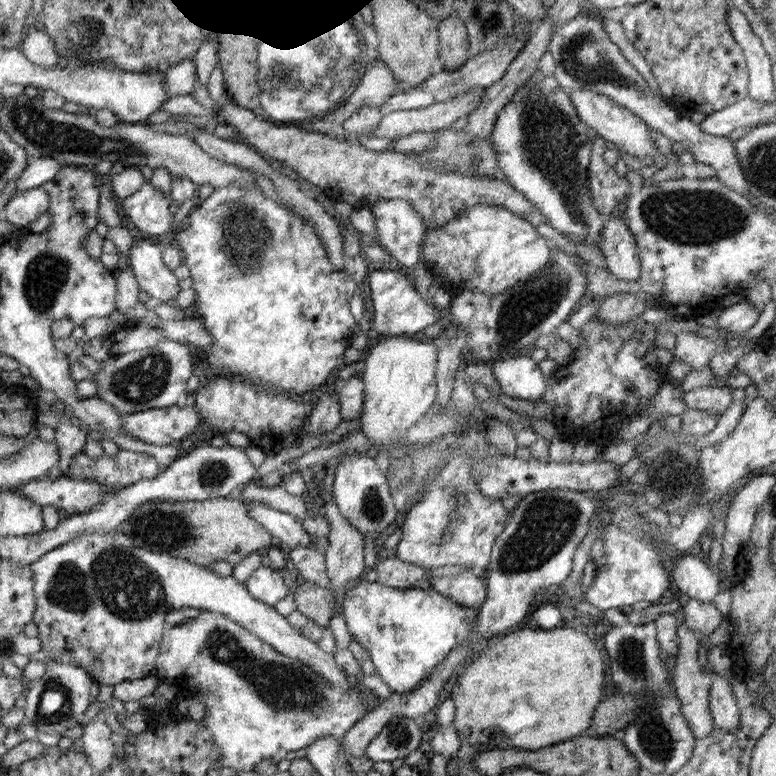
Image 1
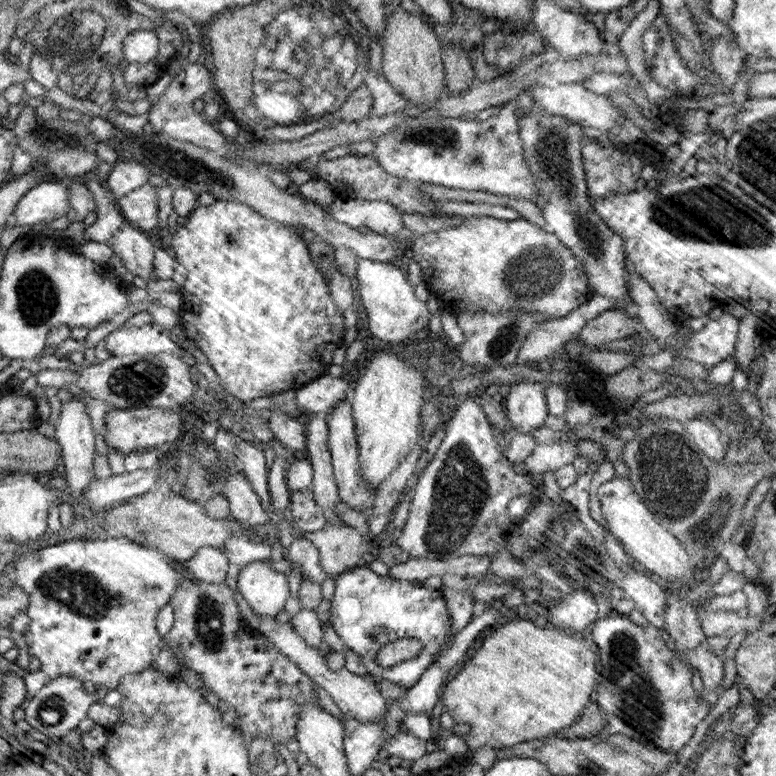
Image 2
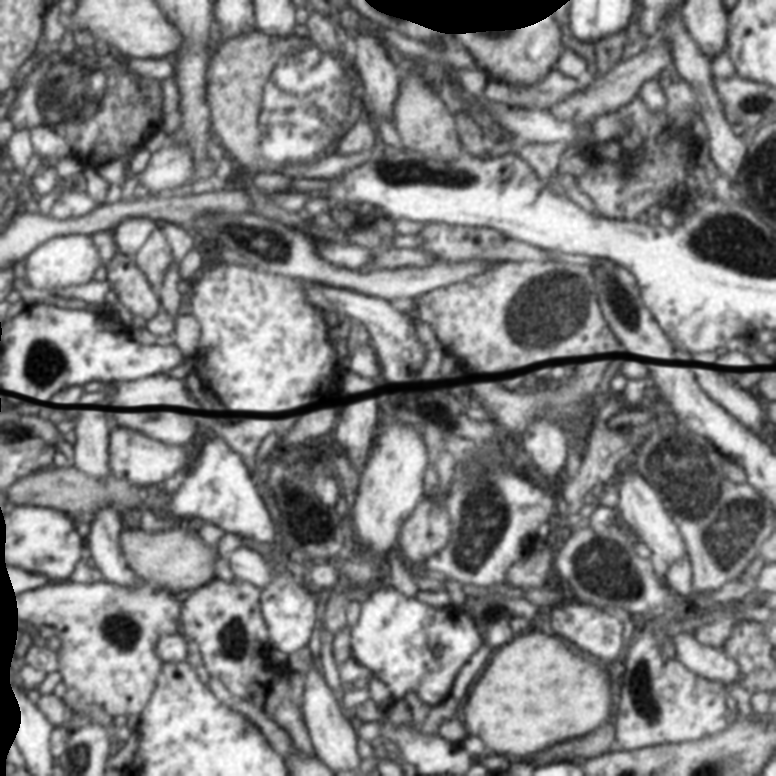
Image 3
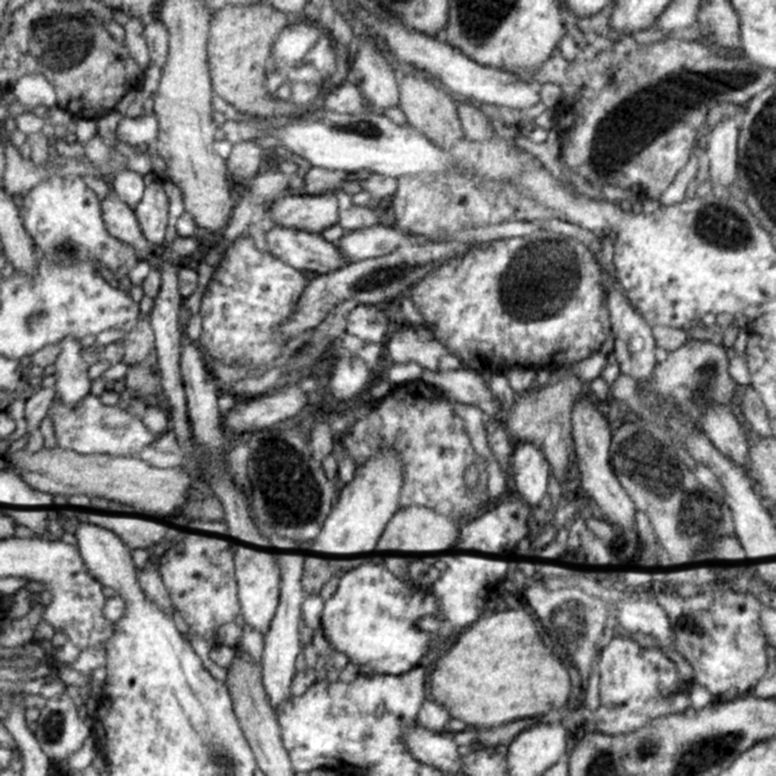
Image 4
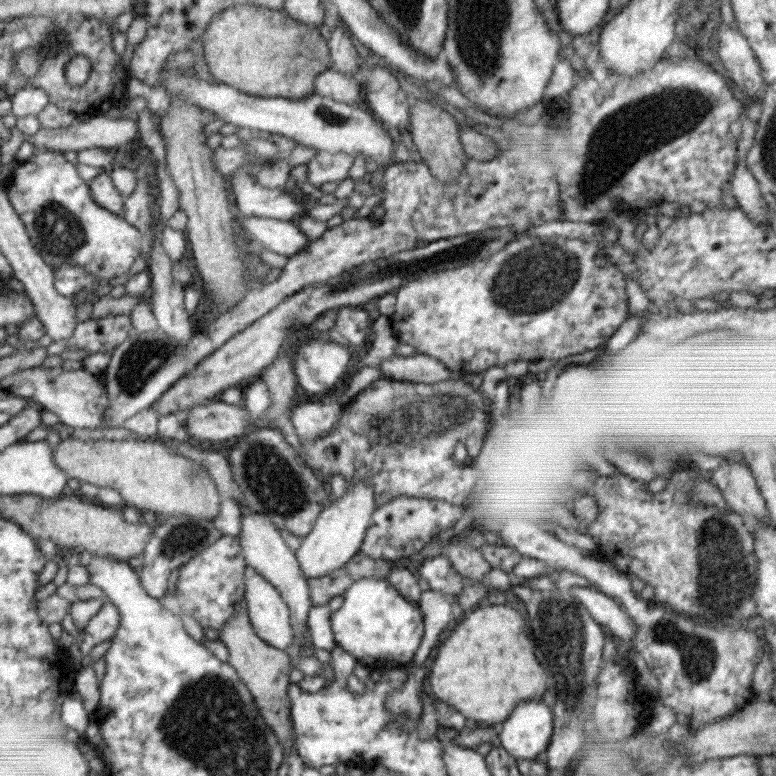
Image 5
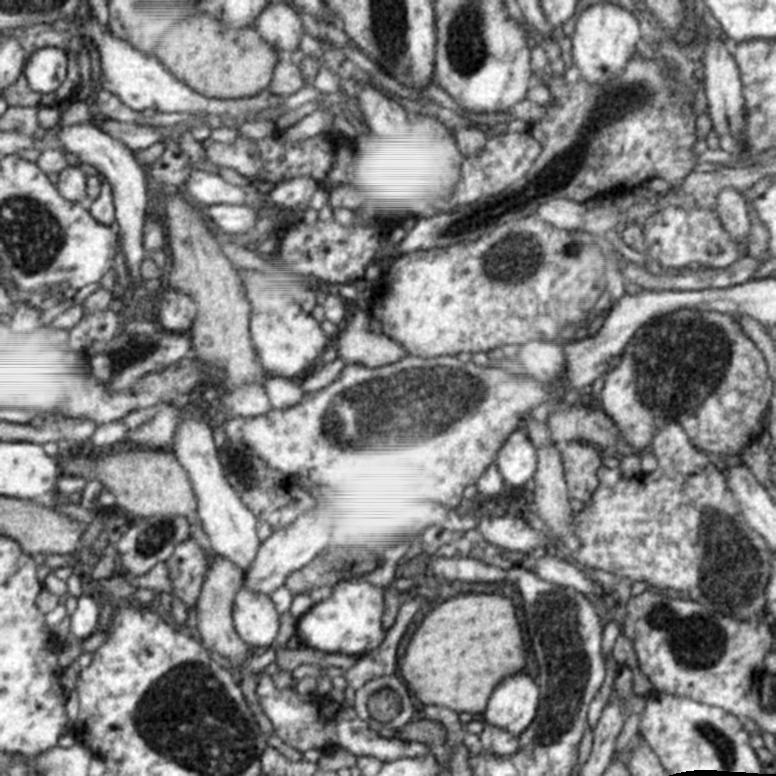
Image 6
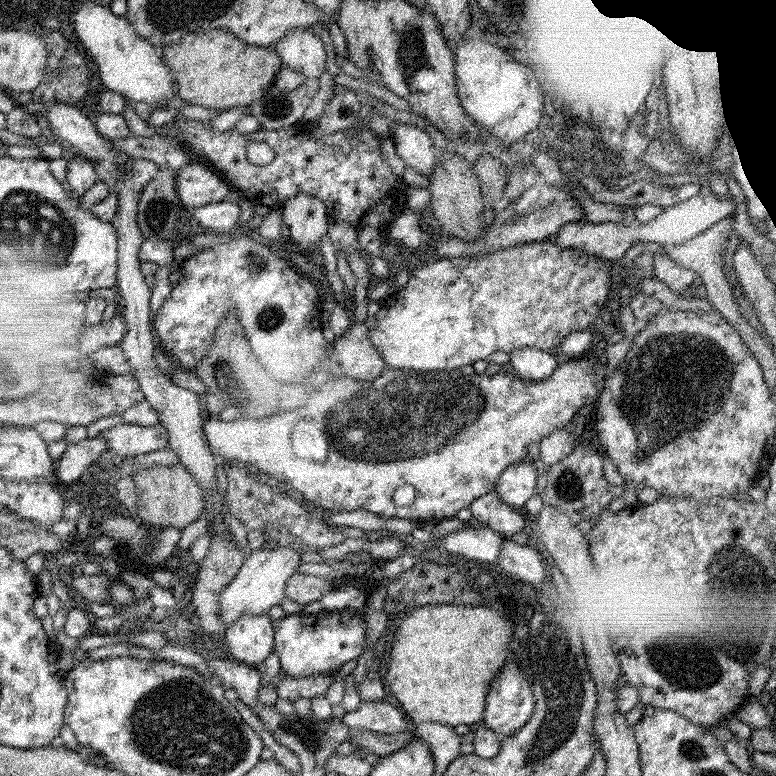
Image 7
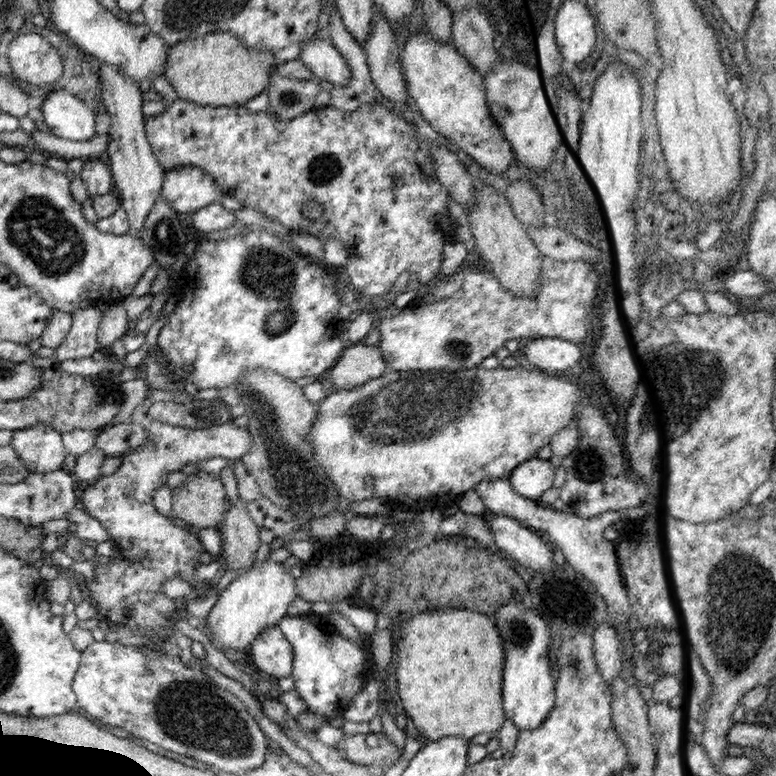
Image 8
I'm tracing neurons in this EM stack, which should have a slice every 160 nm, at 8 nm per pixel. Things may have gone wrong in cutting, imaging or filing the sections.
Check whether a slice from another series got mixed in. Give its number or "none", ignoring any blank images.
none

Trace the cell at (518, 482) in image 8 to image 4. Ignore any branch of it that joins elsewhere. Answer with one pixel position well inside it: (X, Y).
(530, 470)

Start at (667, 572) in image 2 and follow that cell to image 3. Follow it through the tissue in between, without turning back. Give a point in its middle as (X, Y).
(641, 508)

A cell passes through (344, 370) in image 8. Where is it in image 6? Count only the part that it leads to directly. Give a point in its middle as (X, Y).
(355, 344)

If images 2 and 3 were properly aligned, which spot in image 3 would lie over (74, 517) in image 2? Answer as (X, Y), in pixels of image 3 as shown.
(98, 553)

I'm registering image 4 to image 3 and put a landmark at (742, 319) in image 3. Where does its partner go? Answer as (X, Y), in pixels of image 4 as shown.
(711, 300)

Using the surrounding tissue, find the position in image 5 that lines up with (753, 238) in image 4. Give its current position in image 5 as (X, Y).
(773, 231)

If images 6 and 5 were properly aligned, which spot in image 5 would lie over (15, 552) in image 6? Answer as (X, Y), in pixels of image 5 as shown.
(28, 551)

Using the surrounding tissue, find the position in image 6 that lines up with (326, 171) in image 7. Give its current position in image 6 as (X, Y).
(315, 162)

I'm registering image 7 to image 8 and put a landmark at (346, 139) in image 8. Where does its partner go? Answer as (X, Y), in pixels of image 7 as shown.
(330, 142)

